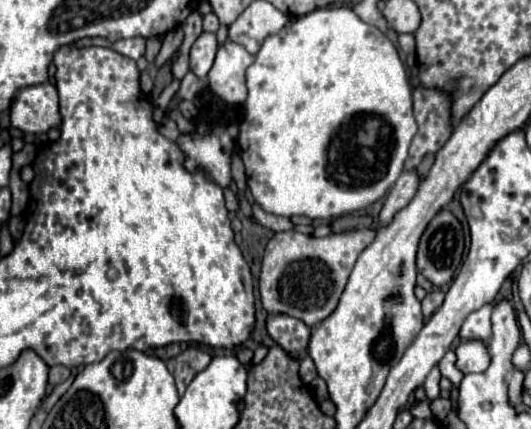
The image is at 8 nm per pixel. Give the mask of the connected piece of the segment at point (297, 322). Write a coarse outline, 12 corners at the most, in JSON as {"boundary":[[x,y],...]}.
{"boundary":[[269,315],[267,335],[301,359],[311,327],[289,315]]}

